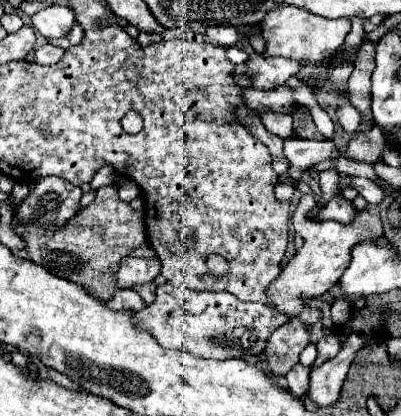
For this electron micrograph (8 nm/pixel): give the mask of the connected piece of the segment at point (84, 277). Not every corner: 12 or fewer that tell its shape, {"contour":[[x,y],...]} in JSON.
{"contour":[[98,188],[64,228],[16,226],[30,258],[110,300],[144,212]]}

